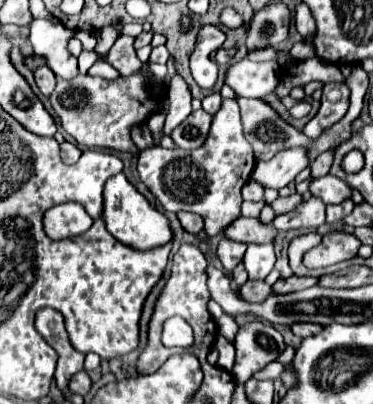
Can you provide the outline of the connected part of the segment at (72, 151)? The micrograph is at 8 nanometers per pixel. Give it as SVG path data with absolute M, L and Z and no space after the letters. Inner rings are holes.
M64 141L60 145L60 150L61 150L62 161L64 163L68 163L68 165L76 163L80 159L80 156L82 155L80 147L68 141Z

